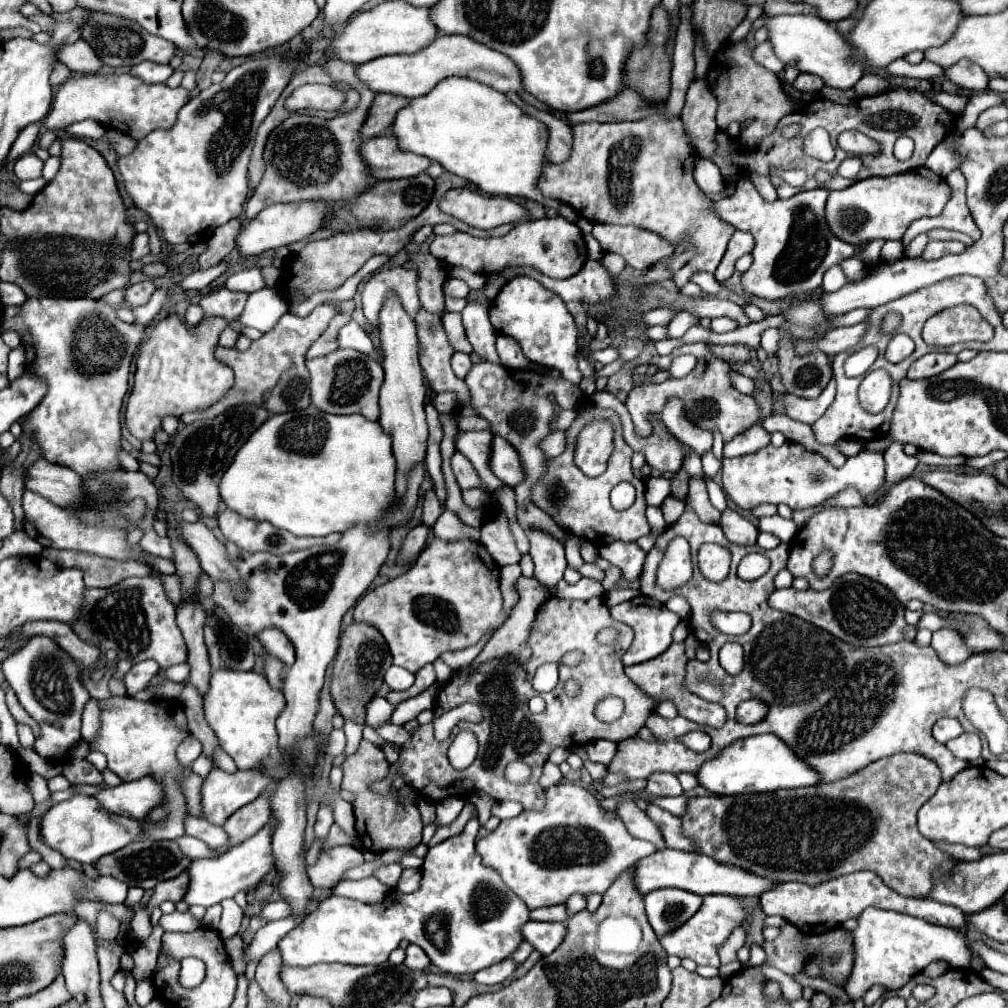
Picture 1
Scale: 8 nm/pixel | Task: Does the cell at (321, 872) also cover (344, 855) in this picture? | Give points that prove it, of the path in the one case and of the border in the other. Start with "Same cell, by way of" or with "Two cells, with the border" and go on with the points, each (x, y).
Same cell, by way of (332, 866)

